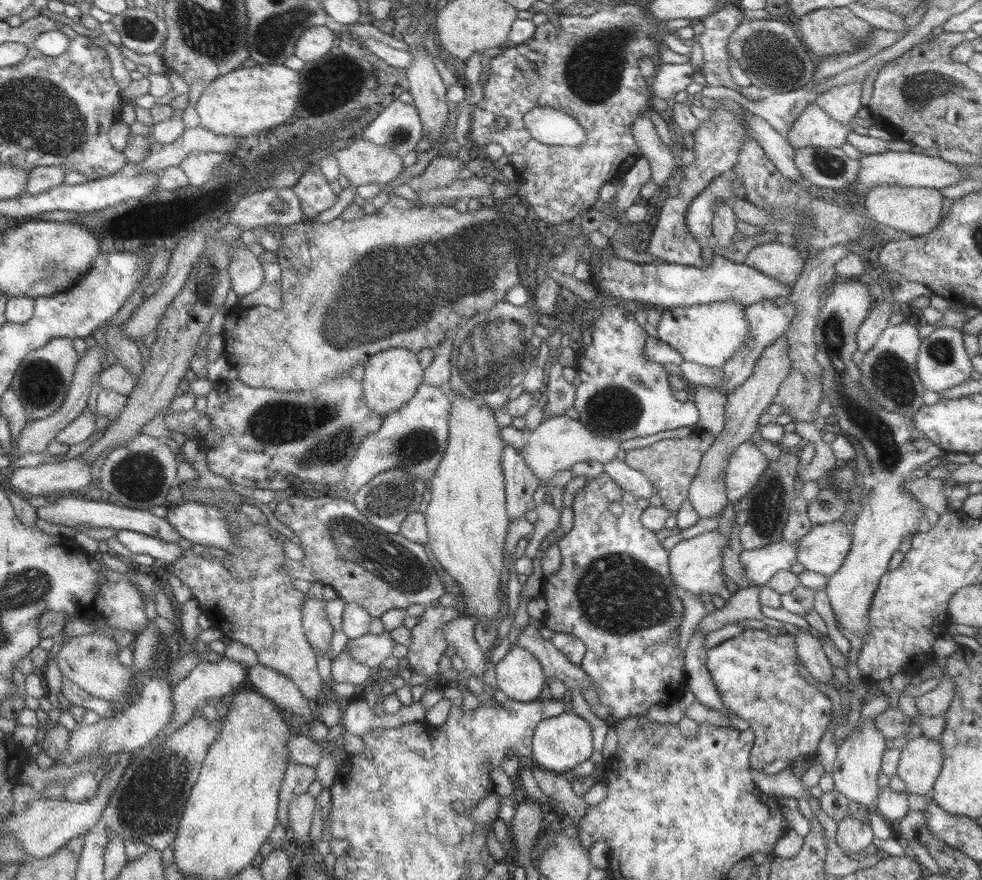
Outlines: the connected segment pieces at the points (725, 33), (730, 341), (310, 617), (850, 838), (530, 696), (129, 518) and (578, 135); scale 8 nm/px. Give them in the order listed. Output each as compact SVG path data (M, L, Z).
M724 3L724 7L718 8L712 14L699 20L702 32L694 35L691 41L695 42L702 51L701 74L705 77L707 86L722 86L733 88L737 92L739 88L729 78L728 52L726 45L728 37L733 30L743 21L741 10L732 4Z
M727 300L664 310L657 322L657 338L677 351L685 362L721 369L733 352L749 341L747 322L743 317L746 307L734 303Z
M303 597L301 605L301 629L313 651L329 654L329 642L334 631L324 613L325 601Z
M849 814L837 823L835 831L835 844L839 846L839 848L845 854L849 850L851 852L859 853L861 850L863 850L863 848L865 848L865 846L867 846L871 842L872 838L873 836L871 827L867 823L857 821L855 817L851 817L851 815Z
M511 645L494 666L499 692L508 699L526 703L535 700L545 682L537 659L529 651Z
M61 495L55 504L41 506L36 509L36 517L47 523L59 524L65 527L80 525L88 528L108 528L115 531L137 532L162 542L177 543L180 540L179 534L165 521L159 511L143 511L128 507L117 507L114 503L107 503L103 498L100 501L72 498L69 495Z
M535 107L522 116L523 127L537 144L574 148L585 138L583 127L567 112Z

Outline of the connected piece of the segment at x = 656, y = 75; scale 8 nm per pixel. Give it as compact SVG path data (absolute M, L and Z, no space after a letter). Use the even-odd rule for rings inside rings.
M662 64L655 70L648 83L651 96L663 99L673 99L678 92L692 83L694 71L687 64Z

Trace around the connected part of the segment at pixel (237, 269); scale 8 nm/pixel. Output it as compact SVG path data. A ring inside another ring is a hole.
M246 246L231 249L227 272L231 278L231 290L237 299L259 288L263 281L263 270L258 257L253 255Z

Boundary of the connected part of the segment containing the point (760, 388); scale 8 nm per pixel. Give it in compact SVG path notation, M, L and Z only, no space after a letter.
M783 337L775 339L760 352L759 358L753 365L751 374L733 389L725 398L723 406L723 426L715 441L705 449L697 473L691 479L687 490L687 501L699 519L720 516L723 507L728 504L723 486L723 470L727 466L727 458L742 442L749 440L751 434L759 426L759 416L767 407L775 402L776 390L779 383L787 376L789 357L787 343Z

